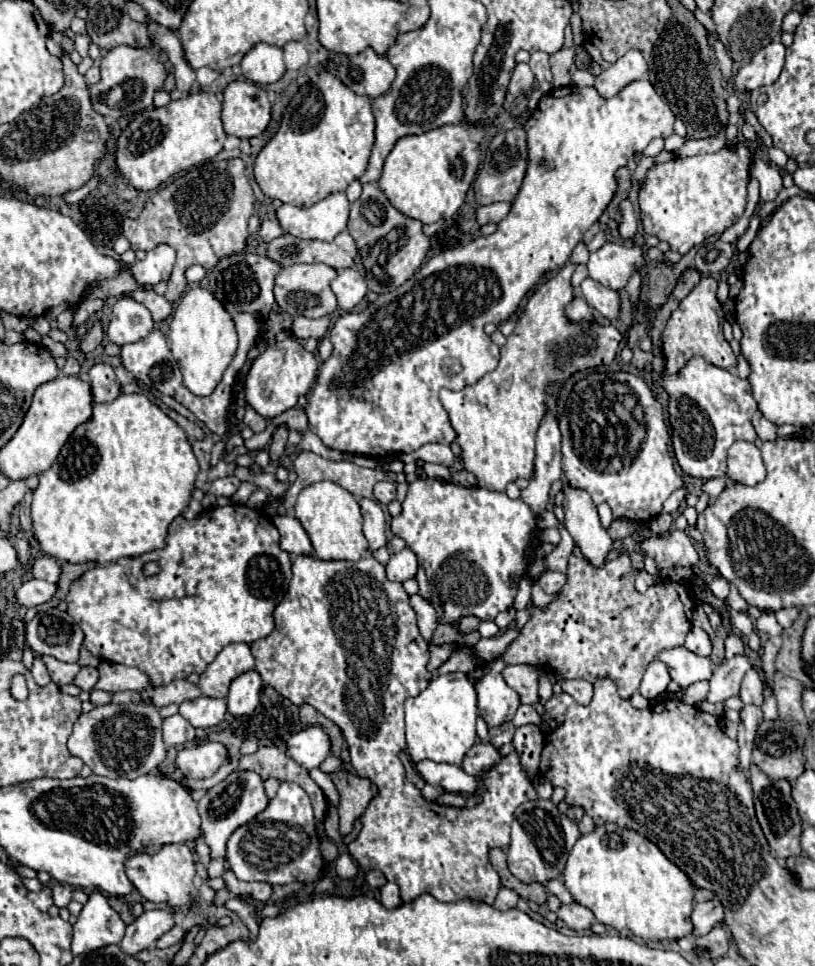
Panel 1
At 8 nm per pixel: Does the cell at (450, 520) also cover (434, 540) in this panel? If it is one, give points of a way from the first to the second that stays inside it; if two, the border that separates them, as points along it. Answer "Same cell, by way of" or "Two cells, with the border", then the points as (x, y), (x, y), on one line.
Same cell, by way of (442, 529)

